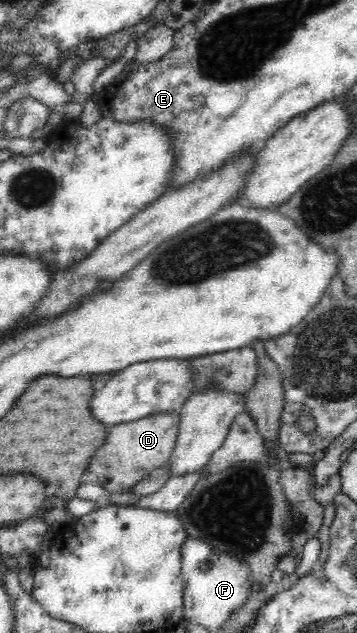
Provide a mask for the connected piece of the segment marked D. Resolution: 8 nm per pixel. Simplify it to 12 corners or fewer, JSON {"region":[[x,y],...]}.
{"region":[[177,412],[118,424],[91,458],[106,493],[169,461]]}

